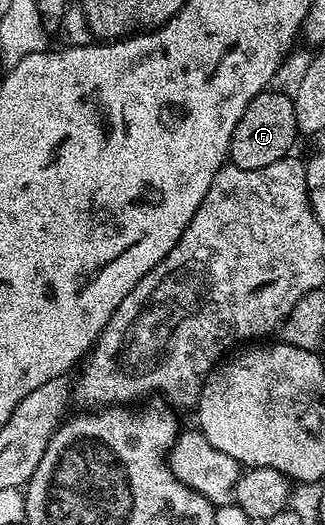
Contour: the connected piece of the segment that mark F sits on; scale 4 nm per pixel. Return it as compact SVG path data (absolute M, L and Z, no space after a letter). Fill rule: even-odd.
M257 93L244 107L244 115L240 115L240 123L236 123L236 131L232 131L229 164L241 169L259 169L268 167L268 163L276 163L280 159L291 156L294 140L300 137L294 110L294 98L287 93Z

